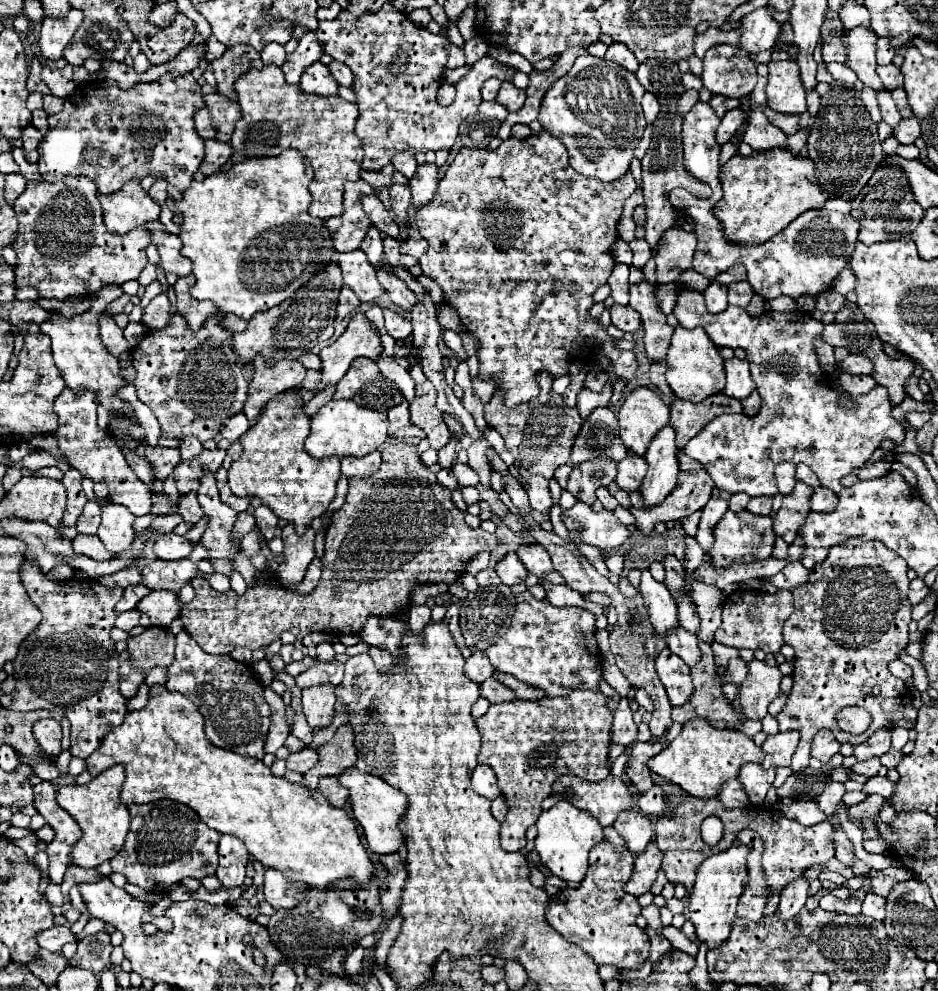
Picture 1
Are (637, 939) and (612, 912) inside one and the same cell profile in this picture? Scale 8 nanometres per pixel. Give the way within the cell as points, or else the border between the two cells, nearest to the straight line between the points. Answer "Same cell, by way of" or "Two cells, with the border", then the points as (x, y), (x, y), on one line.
Same cell, by way of (633, 937)

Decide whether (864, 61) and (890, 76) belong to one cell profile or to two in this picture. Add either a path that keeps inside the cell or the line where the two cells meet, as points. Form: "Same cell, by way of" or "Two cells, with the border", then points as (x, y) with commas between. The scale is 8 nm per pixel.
Two cells, with the border (878, 65), (876, 71), (879, 75), (879, 78), (881, 79), (881, 82), (883, 82), (883, 84), (885, 85), (886, 91)

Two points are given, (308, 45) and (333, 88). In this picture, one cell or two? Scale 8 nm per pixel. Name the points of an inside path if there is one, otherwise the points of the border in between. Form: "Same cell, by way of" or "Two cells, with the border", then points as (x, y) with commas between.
Two cells, with the border (299, 85), (303, 72), (305, 72), (305, 70), (309, 66), (311, 66), (311, 64), (314, 64), (315, 62), (319, 61)

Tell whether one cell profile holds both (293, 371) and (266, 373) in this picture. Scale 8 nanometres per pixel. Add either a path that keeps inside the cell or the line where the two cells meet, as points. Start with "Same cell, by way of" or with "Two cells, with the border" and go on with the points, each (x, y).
Same cell, by way of (281, 376)

